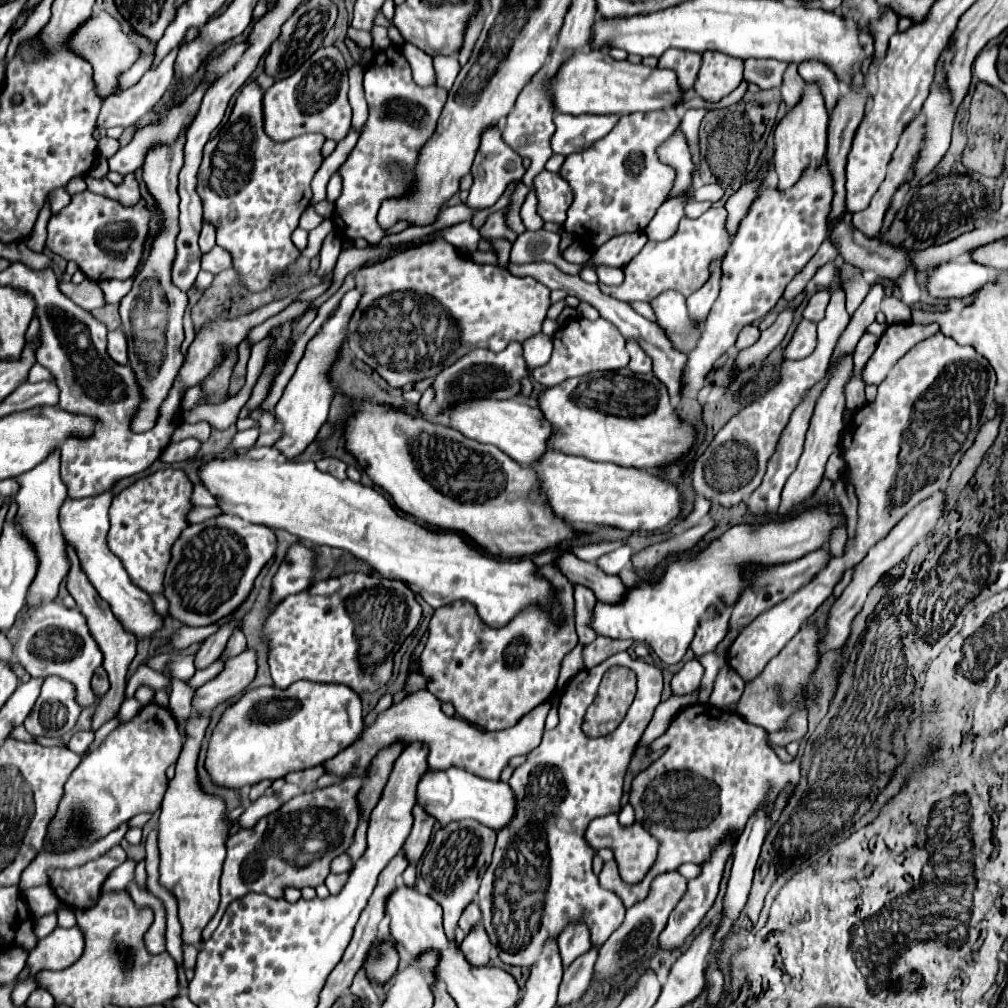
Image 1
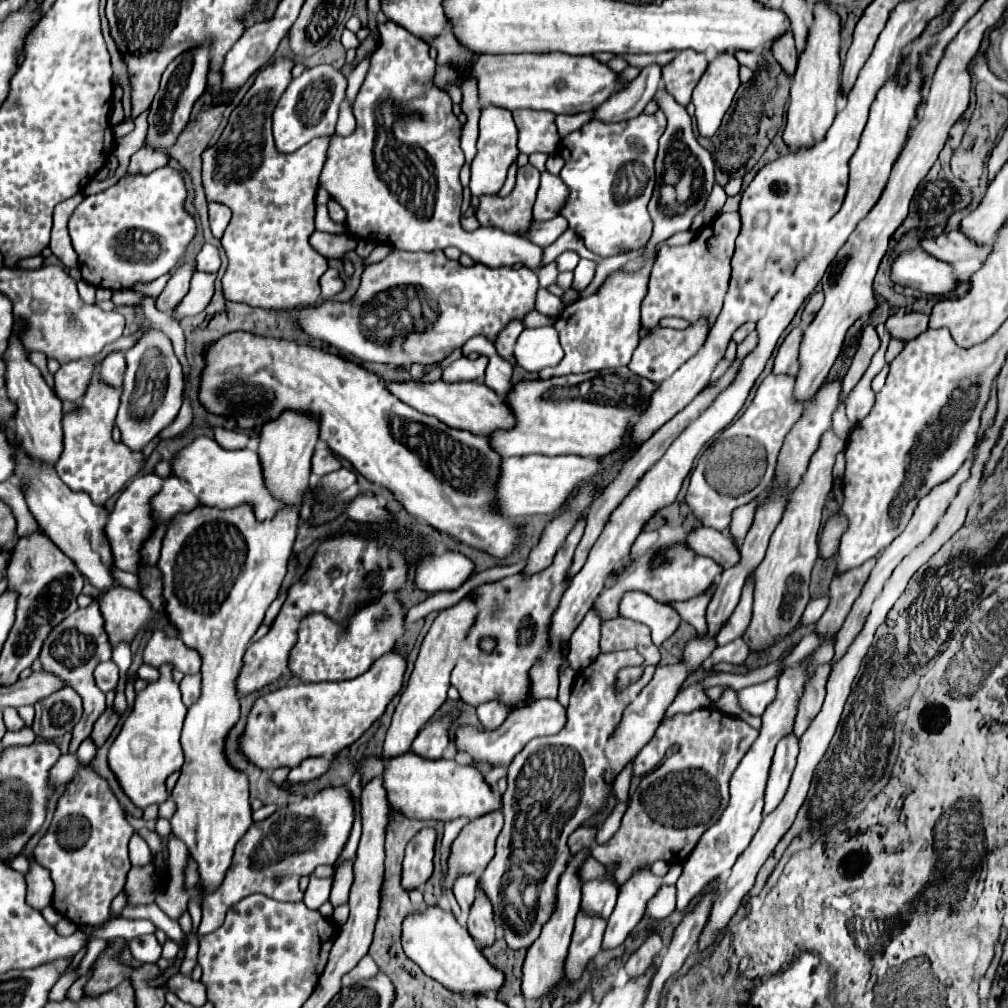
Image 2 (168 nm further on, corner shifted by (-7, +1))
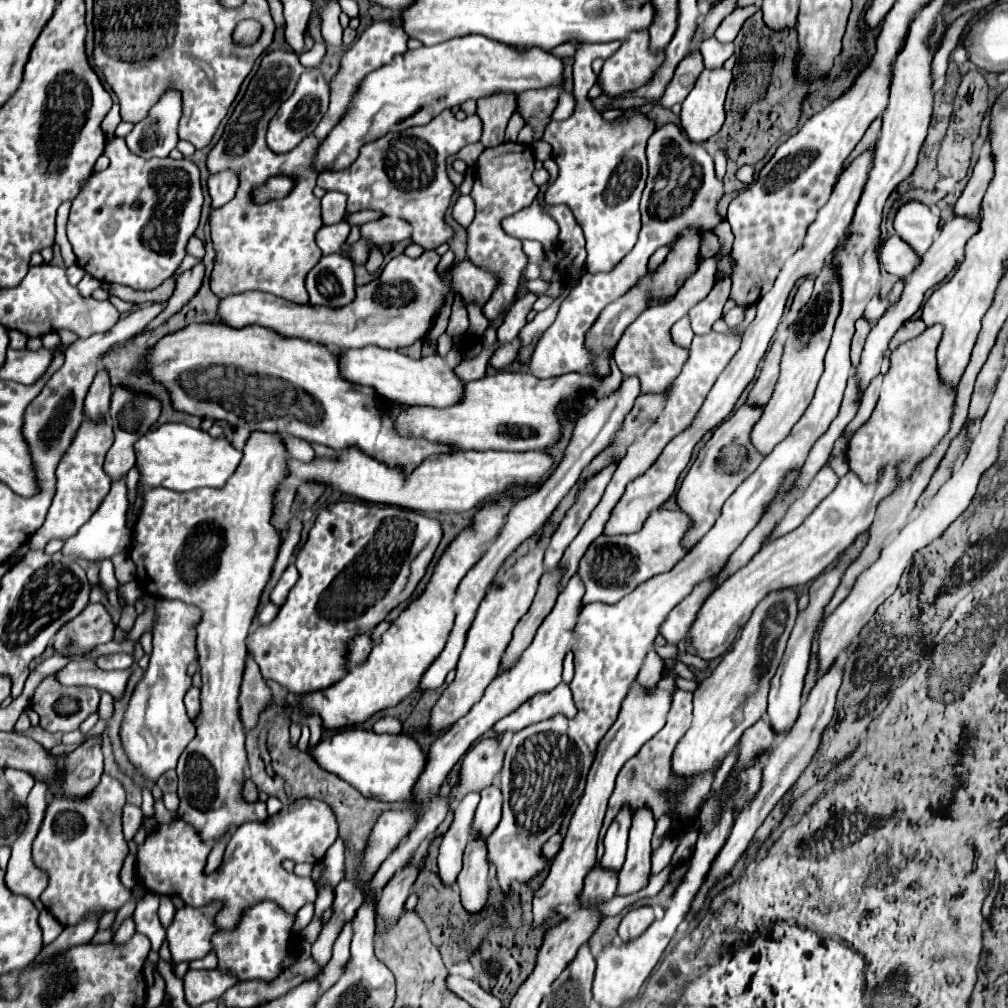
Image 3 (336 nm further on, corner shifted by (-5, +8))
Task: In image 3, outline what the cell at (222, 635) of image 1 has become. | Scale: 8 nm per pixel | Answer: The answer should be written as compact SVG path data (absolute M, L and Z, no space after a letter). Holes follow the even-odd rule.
M194 688L192 692L188 692L184 698L184 704L186 704L186 712L188 712L190 720L194 720L200 712L200 690Z

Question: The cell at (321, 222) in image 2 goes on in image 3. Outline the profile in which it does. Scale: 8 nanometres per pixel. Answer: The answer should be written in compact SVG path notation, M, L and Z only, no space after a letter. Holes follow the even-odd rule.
M362 210L362 212L354 212L352 216L348 214L348 222L354 226L354 224L366 224L370 220L380 220L384 214L382 212L376 212L376 210Z

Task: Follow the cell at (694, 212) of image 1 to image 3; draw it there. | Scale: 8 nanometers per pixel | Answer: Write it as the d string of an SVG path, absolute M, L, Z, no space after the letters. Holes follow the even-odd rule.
M718 149L714 157L715 174L718 180L724 178L726 174L727 158L723 149Z

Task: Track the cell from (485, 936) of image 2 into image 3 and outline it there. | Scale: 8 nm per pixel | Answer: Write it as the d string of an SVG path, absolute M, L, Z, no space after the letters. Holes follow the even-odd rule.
M470 838L464 850L464 864L458 874L462 904L468 912L478 912L488 902L488 850L484 838Z

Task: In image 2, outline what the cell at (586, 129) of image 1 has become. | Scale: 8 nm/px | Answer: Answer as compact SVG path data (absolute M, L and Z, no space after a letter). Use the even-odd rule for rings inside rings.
M650 65L640 71L640 75L630 81L630 89L626 93L618 93L618 97L610 97L606 105L594 109L594 121L604 123L620 123L642 115L648 101L654 99L660 85L660 65Z

